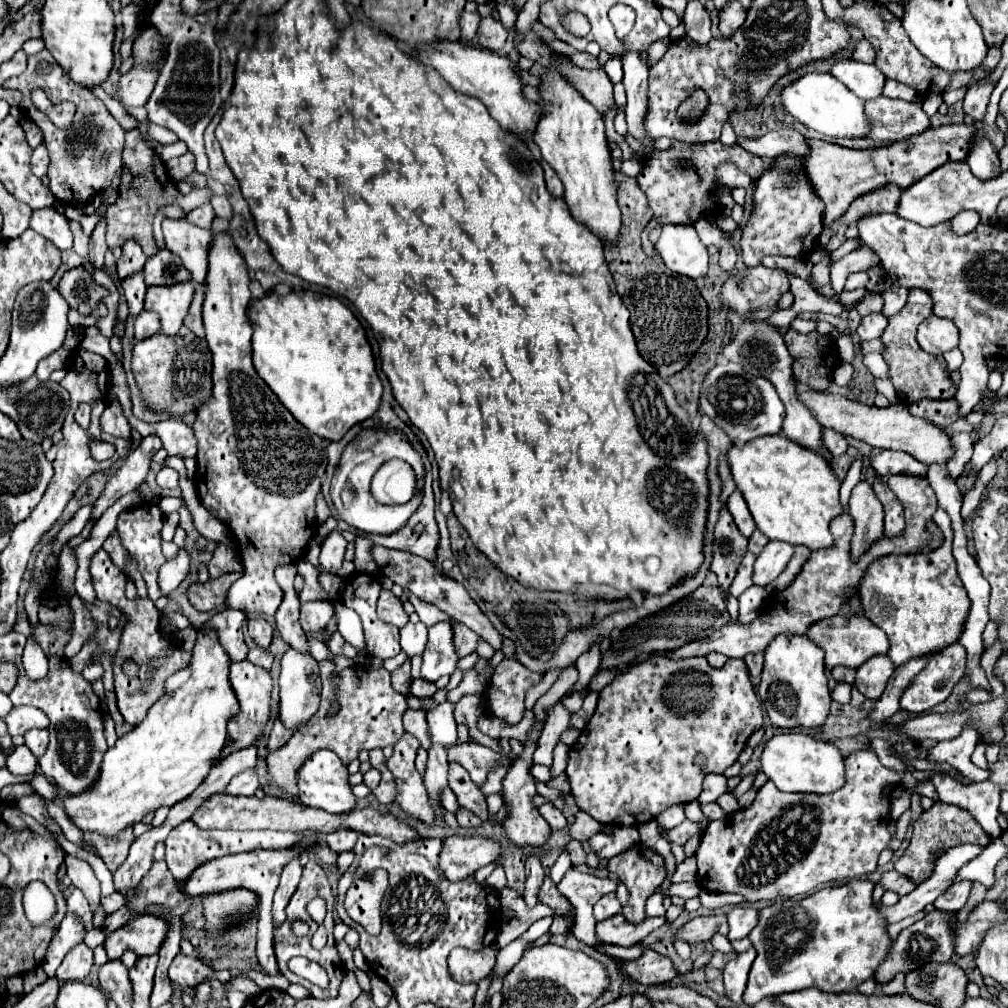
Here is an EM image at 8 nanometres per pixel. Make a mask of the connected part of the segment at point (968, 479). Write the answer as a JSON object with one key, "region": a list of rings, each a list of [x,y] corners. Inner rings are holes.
{"region":[[[966,464],[964,474],[960,474],[960,476],[956,478],[956,486],[960,488],[960,494],[962,494],[962,496],[972,490],[972,486],[976,484],[976,478],[978,478],[978,472],[974,472],[970,464]]]}

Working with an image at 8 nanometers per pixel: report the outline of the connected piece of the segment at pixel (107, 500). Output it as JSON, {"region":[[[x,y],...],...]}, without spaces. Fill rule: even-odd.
{"region":[[[150,434],[146,436],[140,446],[136,450],[132,450],[128,454],[128,458],[124,460],[124,464],[120,466],[120,470],[116,472],[116,476],[110,478],[110,482],[106,484],[104,492],[100,494],[100,498],[96,500],[96,506],[94,506],[94,512],[92,512],[92,518],[100,518],[100,514],[112,506],[120,496],[136,490],[140,484],[146,482],[146,474],[148,474],[148,468],[150,468],[150,462],[152,462],[152,456],[162,448],[162,442],[158,436]]]}

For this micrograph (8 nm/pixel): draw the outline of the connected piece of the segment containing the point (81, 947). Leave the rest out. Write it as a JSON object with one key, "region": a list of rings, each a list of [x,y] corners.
{"region":[[[82,942],[76,948],[72,948],[66,958],[62,960],[60,968],[56,970],[56,978],[60,982],[66,980],[84,980],[90,974],[90,968],[94,964],[94,954],[92,950]]]}

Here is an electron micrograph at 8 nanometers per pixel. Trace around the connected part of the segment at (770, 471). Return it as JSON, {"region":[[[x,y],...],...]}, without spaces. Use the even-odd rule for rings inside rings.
{"region":[[[780,434],[762,436],[742,446],[732,444],[726,456],[736,490],[744,496],[756,528],[764,536],[794,546],[804,544],[810,550],[832,546],[828,524],[842,514],[838,502],[840,482],[822,456]]]}

